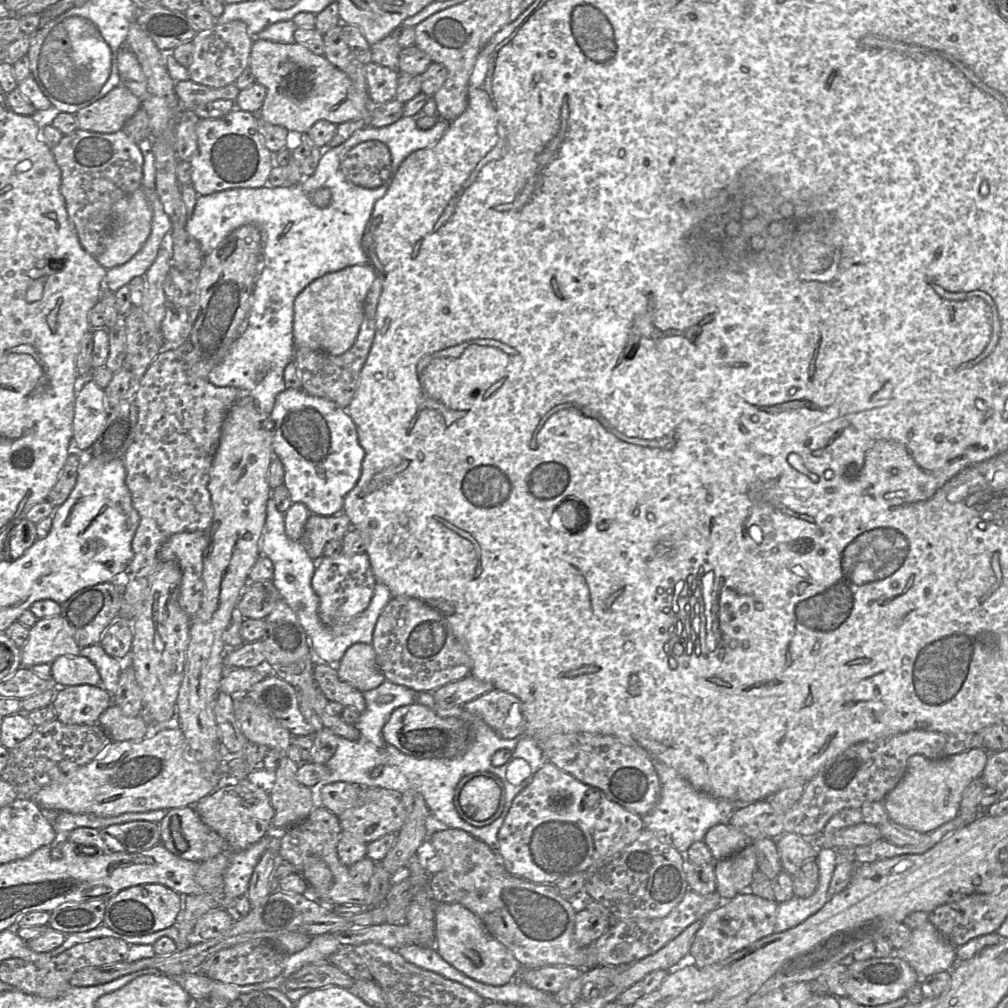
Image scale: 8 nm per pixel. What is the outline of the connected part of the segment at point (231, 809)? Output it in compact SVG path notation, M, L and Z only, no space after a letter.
M248 778L220 785L199 800L194 808L202 821L226 840L231 852L245 850L265 836L272 827L275 814L269 792Z

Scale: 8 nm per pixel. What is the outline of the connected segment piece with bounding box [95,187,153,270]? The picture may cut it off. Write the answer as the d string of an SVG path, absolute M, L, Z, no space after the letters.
M143 187L117 201L112 208L112 226L105 238L103 252L96 258L105 269L128 262L145 244L152 229L152 207Z

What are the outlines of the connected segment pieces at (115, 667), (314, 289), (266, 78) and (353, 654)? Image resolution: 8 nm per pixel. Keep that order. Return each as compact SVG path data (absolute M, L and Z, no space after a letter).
M100 644L83 647L79 655L88 658L96 666L100 677L100 685L107 692L113 694L117 688L123 662L108 655Z
M370 263L327 273L305 287L294 300L295 349L307 348L339 356L353 345L364 316L364 302L377 277Z
M255 39L249 65L255 82L266 88L266 97L258 116L265 122L307 134L318 121L327 120L336 125L352 120L369 119L374 110L367 90L359 90L343 71L305 46Z
M355 643L350 646L341 660L333 665L338 677L361 692L372 690L385 681L385 676L376 663L372 643Z

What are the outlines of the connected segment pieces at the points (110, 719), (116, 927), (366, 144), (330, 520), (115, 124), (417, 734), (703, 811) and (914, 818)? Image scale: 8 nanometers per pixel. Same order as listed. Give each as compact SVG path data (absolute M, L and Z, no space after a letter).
M114 703L100 715L98 724L112 742L138 741L150 735L150 727L140 715L127 716Z
M151 883L132 886L107 901L103 924L119 934L143 936L173 926L182 905L183 896L165 885Z
M364 141L346 153L341 169L350 182L363 188L378 188L392 180L391 154L380 141Z
M343 512L333 516L312 514L307 519L299 542L311 559L319 561L325 545L333 539L342 539L351 528L350 520Z
M118 85L101 99L74 115L78 129L96 133L116 133L141 108L141 100L129 89Z
M414 702L395 709L382 729L384 741L415 758L453 759L460 756L471 740L470 722L458 717L441 717L433 706Z
M654 760L653 765L659 777L661 793L654 808L642 816L643 829L653 831L682 854L685 854L694 842L703 840L712 826L728 822L738 806L746 806L713 797L696 789L675 769L663 762Z
M971 748L942 759L929 759L919 754L910 756L903 778L883 799L889 819L923 834L951 821L958 815L964 789L971 781L982 776L989 754L984 748Z

